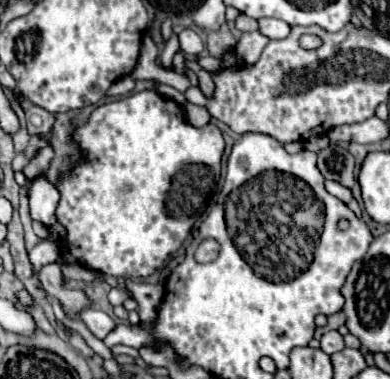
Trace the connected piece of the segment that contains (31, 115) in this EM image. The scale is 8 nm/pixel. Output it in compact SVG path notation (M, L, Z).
M17 94L19 104L23 106L23 114L25 114L25 122L27 122L27 130L31 136L39 136L39 134L47 134L53 126L53 114L49 114L47 110L31 104L27 98L23 98L21 94Z

